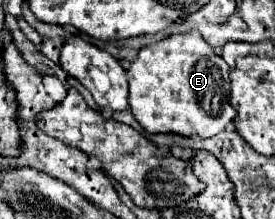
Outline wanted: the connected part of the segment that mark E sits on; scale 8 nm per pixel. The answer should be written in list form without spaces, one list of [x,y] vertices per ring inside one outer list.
[[[197,33],[171,35],[143,47],[127,71],[129,109],[147,133],[213,137],[237,117],[229,105],[229,67]]]

